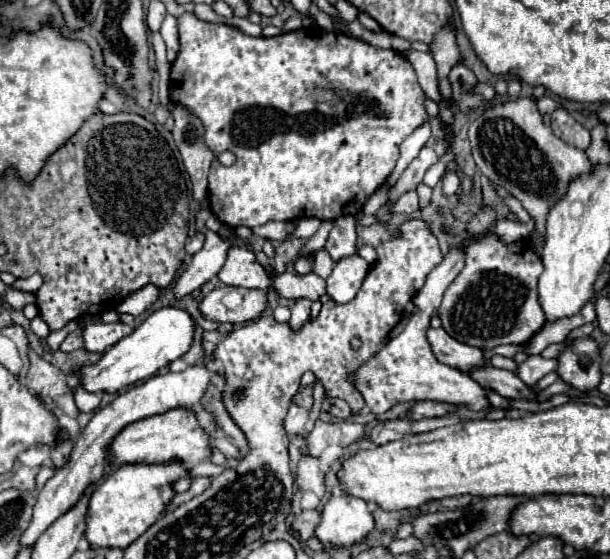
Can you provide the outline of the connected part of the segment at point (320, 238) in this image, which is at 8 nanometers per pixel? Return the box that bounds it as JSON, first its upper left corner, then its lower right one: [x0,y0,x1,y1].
[304,221,334,255]

